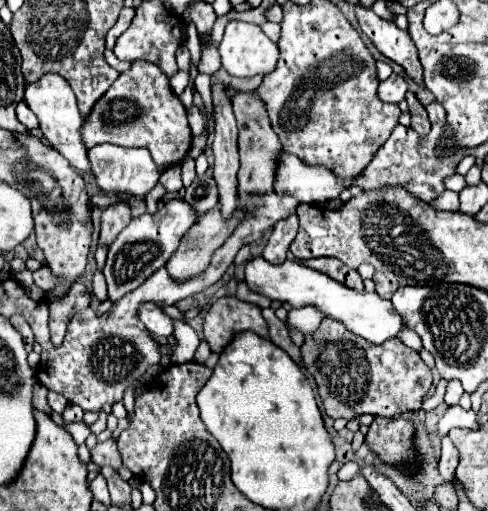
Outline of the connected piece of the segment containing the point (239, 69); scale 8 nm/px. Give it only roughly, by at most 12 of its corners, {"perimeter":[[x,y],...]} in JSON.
{"perimeter":[[230,20],[218,46],[232,76],[268,74],[278,46],[258,24]]}

